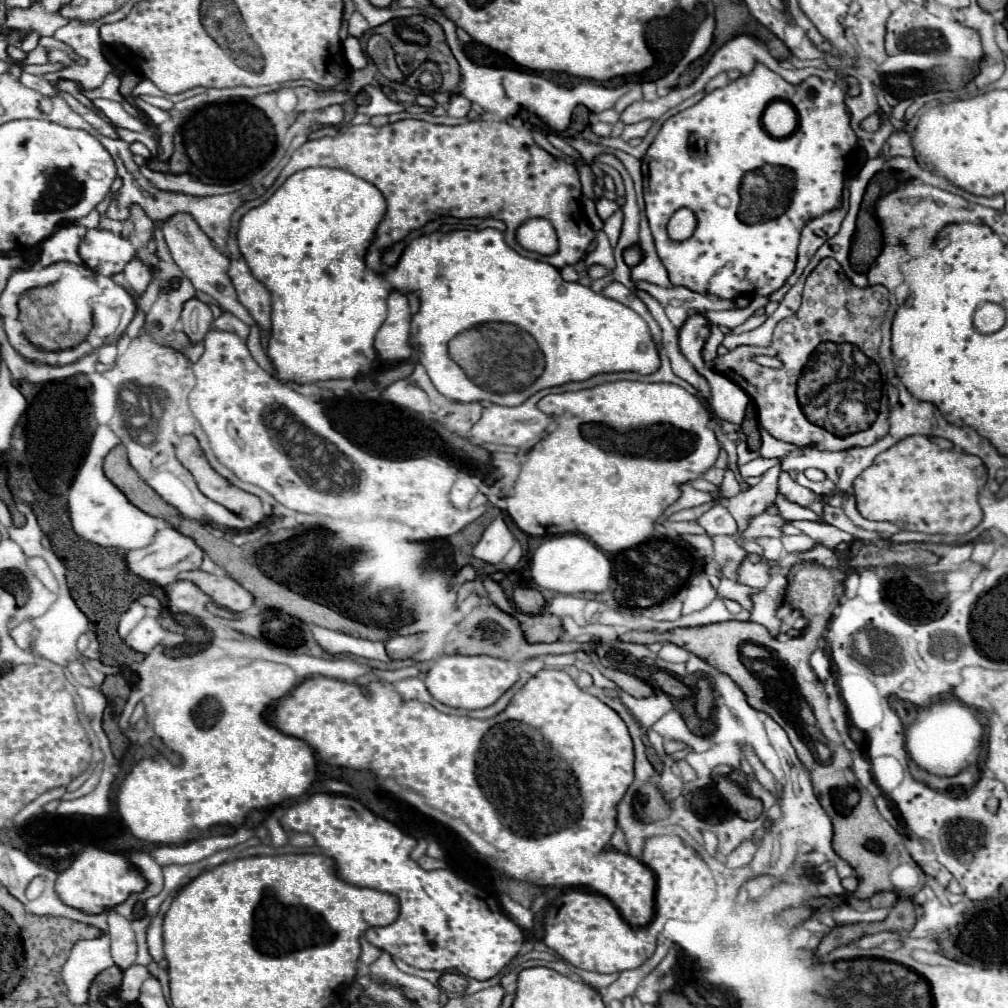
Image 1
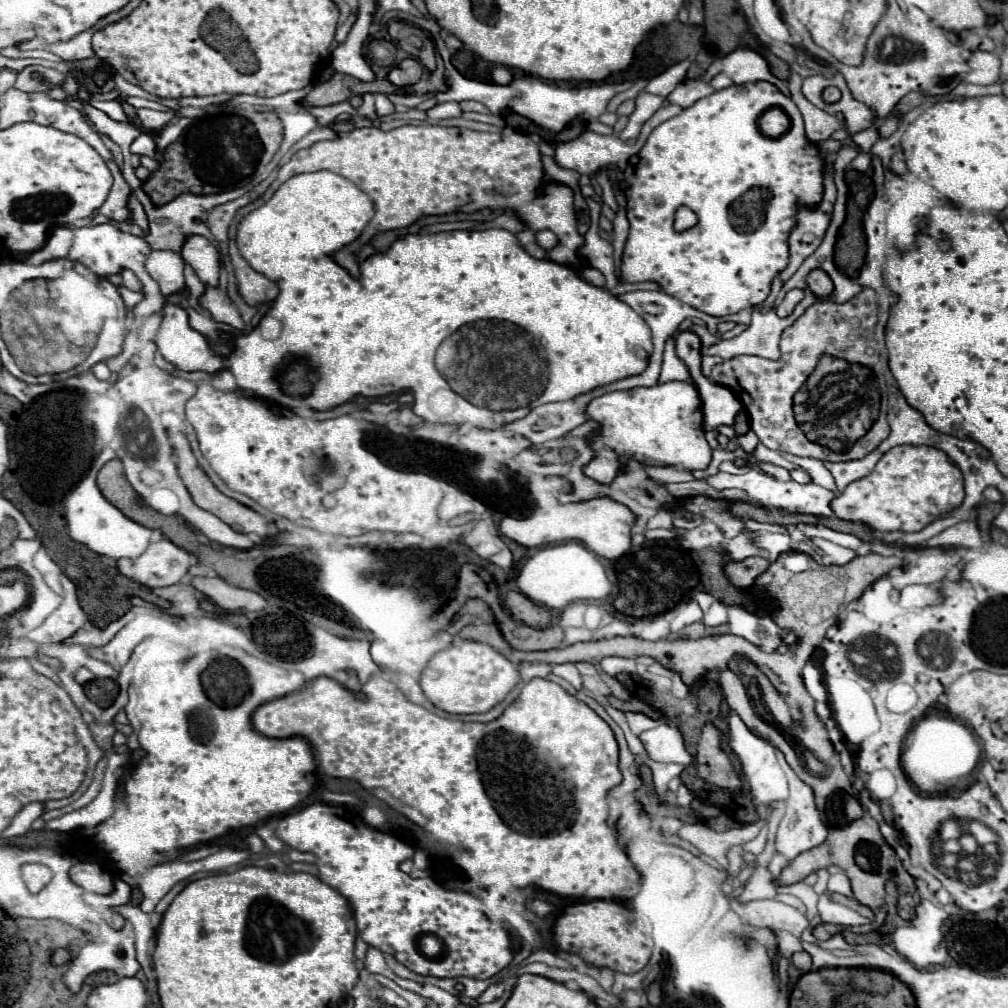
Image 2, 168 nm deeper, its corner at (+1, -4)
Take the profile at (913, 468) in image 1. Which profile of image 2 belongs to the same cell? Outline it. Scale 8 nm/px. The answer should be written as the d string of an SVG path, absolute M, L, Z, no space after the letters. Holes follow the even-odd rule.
M899 445L887 451L871 475L849 483L843 493L831 501L835 517L865 523L881 533L921 531L943 513L953 511L963 501L963 475L949 463L949 457L935 447Z

